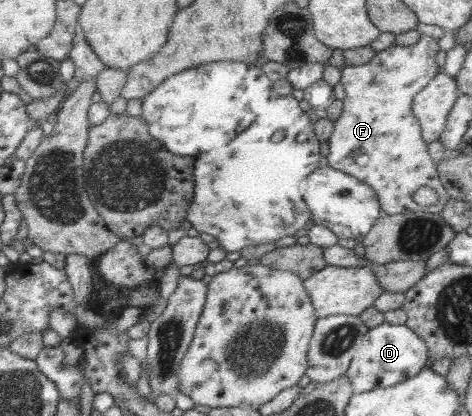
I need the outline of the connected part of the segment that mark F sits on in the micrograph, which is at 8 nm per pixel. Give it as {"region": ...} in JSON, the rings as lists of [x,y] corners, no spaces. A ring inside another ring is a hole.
{"region":[[[422,34],[420,39],[411,46],[391,45],[378,51],[371,62],[365,65],[347,66],[344,68],[342,84],[346,88],[345,112],[336,122],[336,130],[330,142],[330,154],[325,163],[337,170],[356,176],[368,184],[380,198],[380,208],[386,215],[405,215],[408,213],[425,212],[441,213],[451,198],[438,177],[436,164],[427,152],[428,144],[424,142],[417,117],[412,113],[412,103],[428,83],[437,75],[440,66],[436,63],[439,52],[438,40]],[[424,187],[434,189],[439,196],[436,204],[426,208],[413,200],[416,190]]]}

